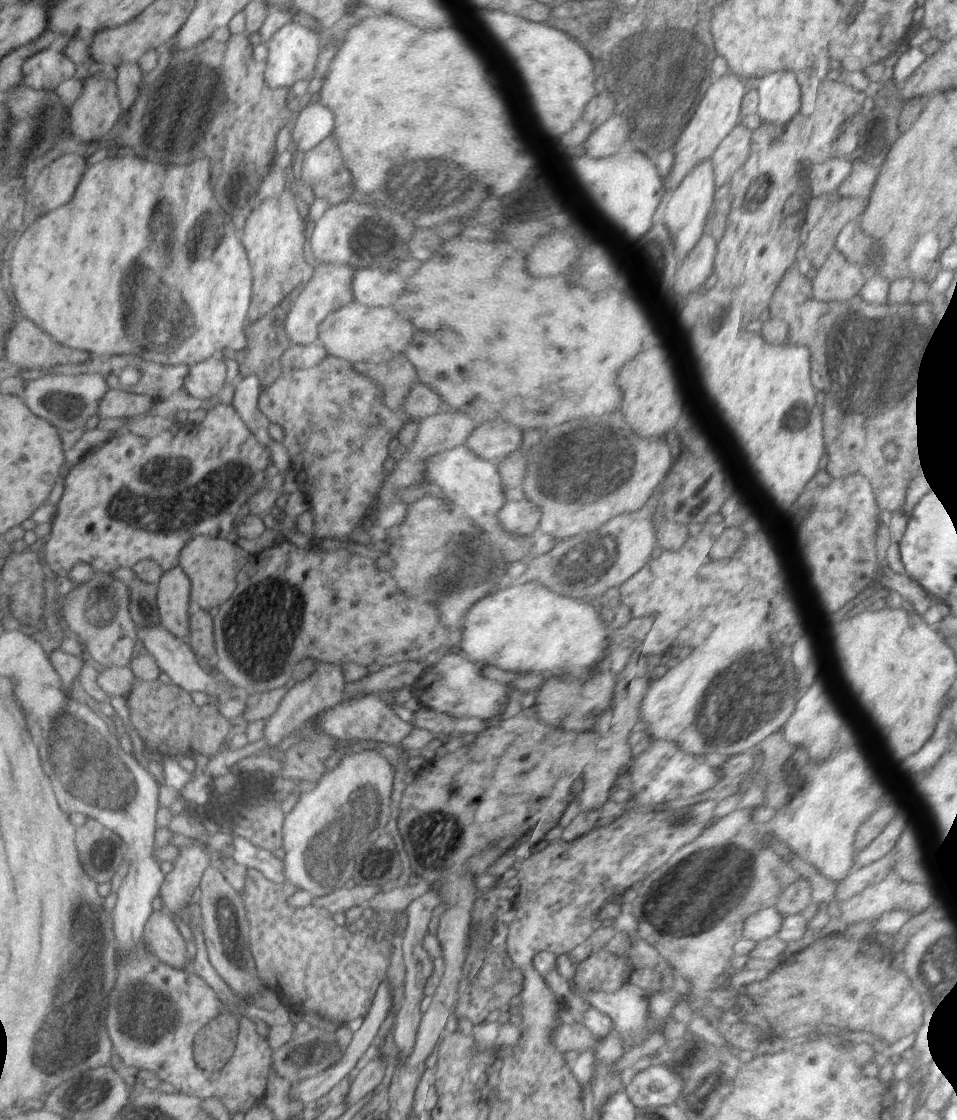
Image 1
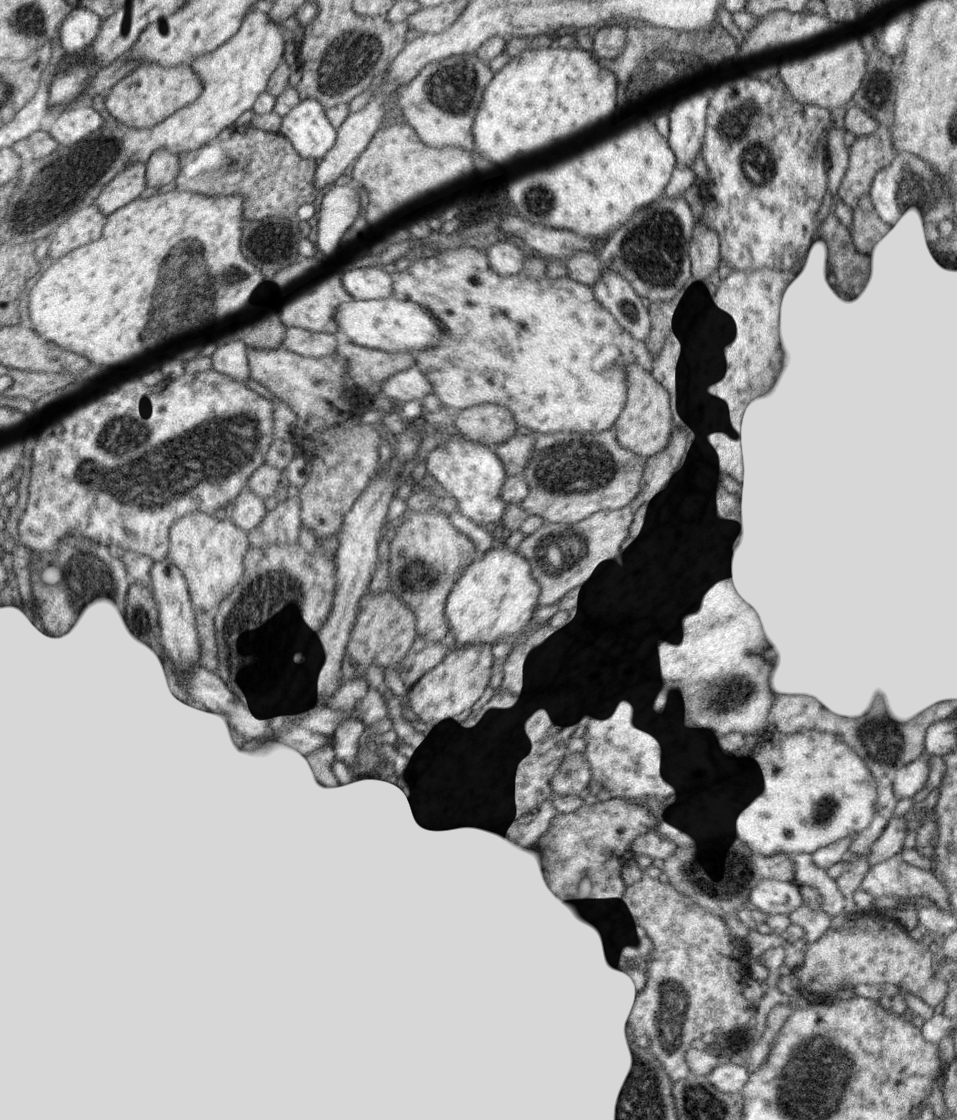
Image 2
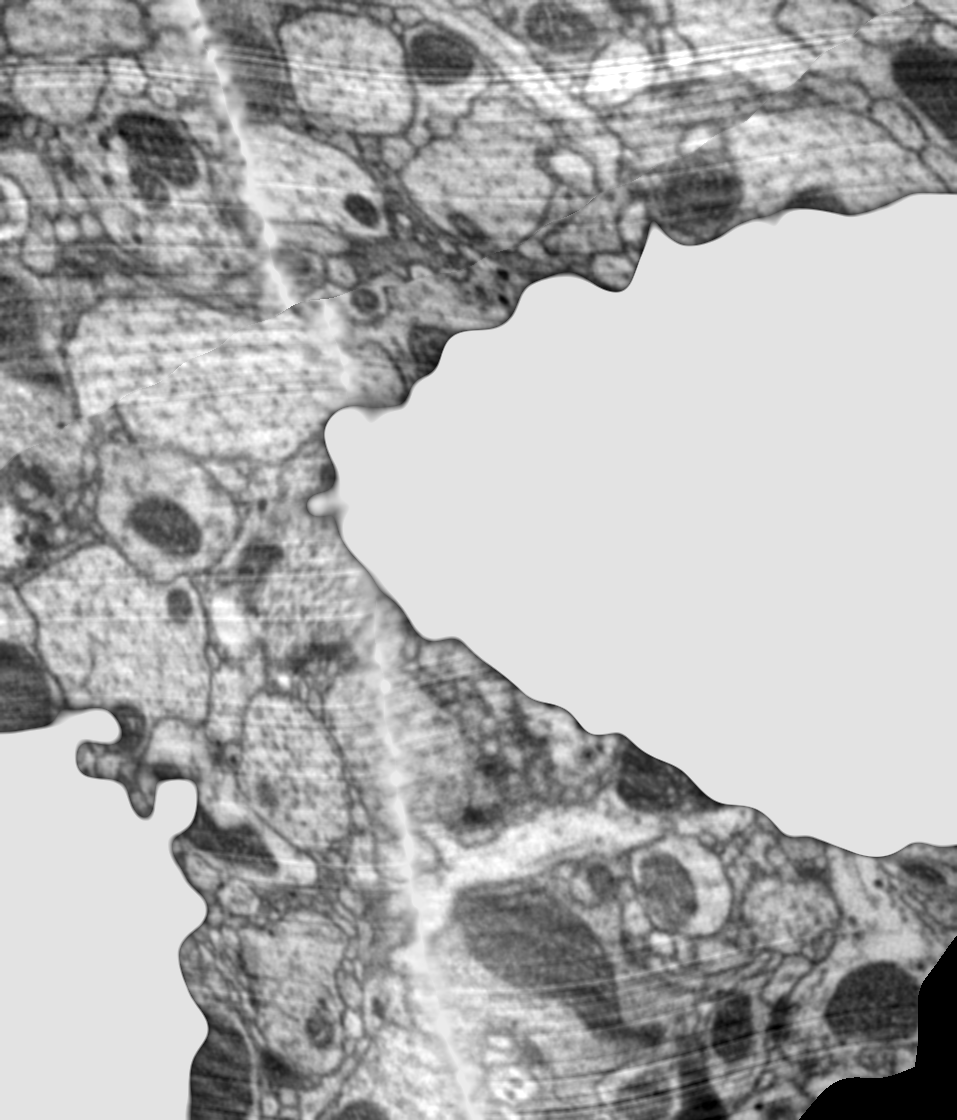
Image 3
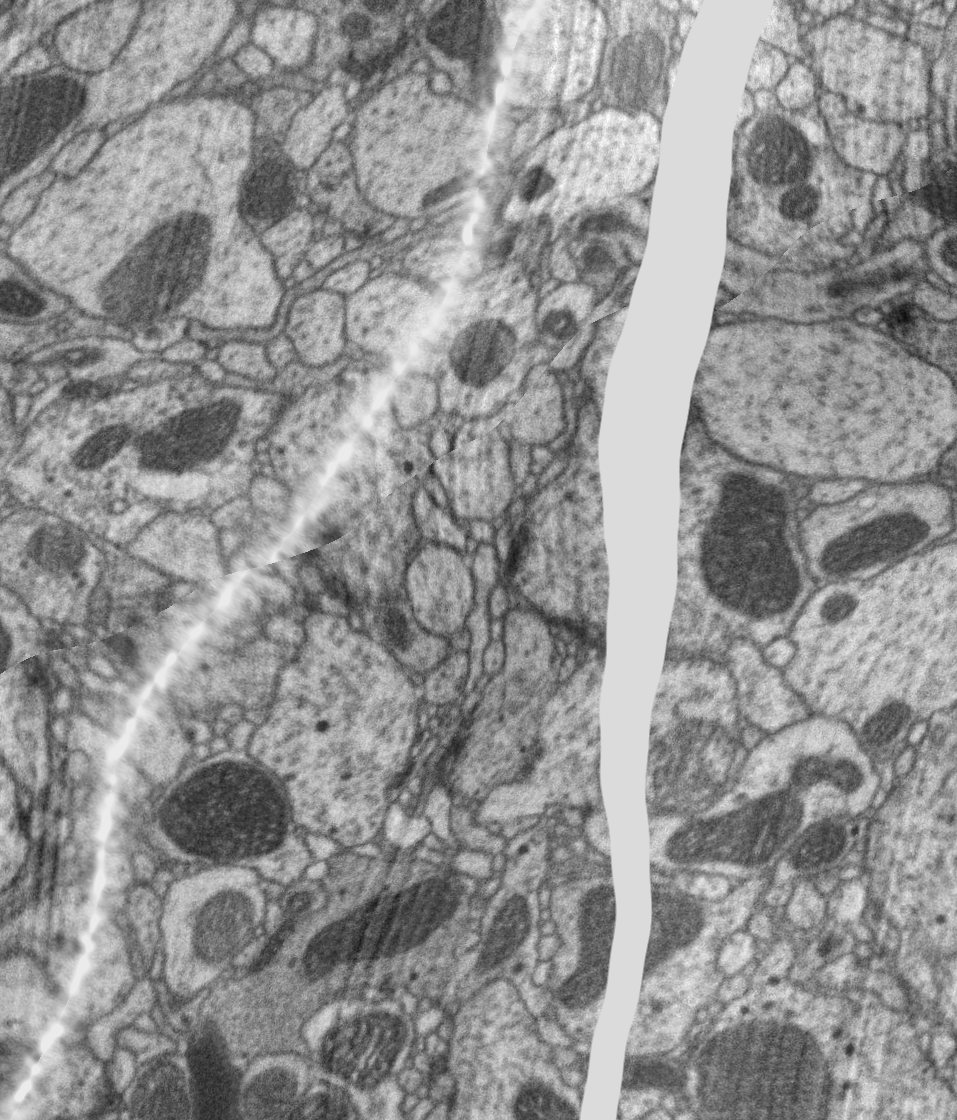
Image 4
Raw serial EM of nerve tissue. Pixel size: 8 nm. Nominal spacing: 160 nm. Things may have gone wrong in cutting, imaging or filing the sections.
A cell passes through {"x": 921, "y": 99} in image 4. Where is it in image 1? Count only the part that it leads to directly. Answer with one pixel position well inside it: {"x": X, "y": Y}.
{"x": 763, "y": 28}

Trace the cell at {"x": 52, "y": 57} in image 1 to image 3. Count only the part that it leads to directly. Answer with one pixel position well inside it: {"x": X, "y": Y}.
{"x": 943, "y": 35}

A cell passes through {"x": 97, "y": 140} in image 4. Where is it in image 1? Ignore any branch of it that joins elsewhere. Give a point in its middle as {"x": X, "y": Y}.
{"x": 97, "y": 109}

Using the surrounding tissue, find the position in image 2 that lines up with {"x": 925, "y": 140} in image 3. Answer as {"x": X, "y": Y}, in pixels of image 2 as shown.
{"x": 96, "y": 211}

